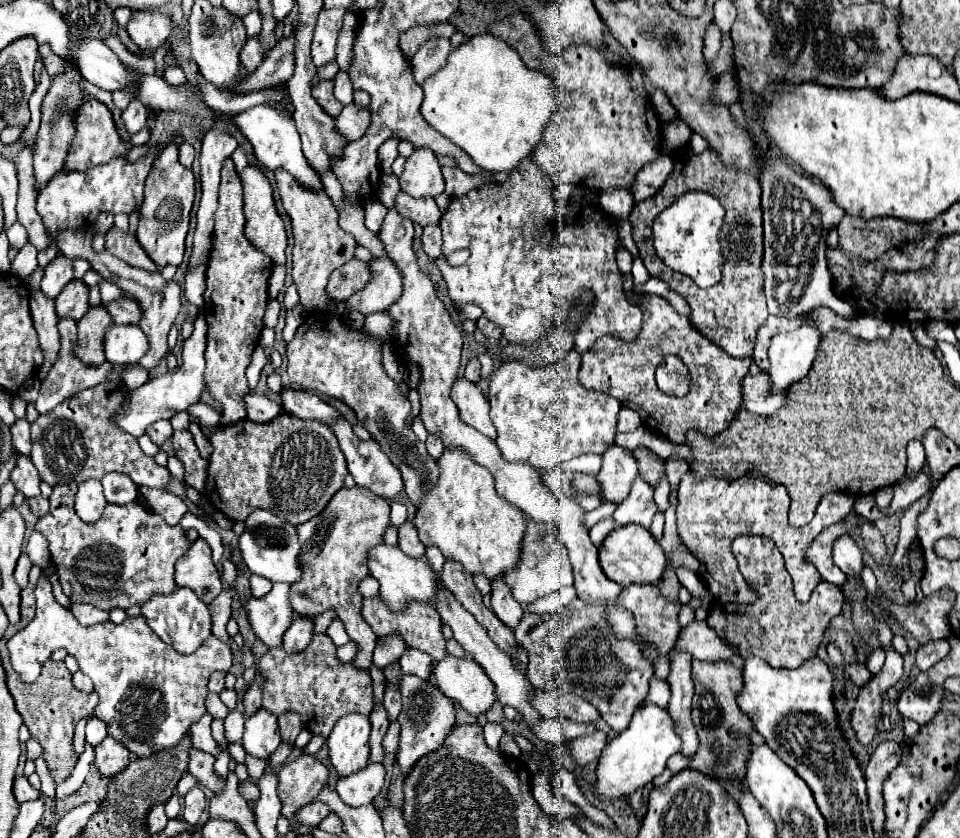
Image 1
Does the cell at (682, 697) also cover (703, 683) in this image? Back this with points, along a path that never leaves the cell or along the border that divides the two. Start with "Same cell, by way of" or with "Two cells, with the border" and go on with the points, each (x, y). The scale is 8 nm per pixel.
Two cells, with the border (680, 752), (684, 757), (692, 758), (696, 755), (700, 746), (700, 740), (691, 716), (692, 699), (694, 698), (694, 682), (691, 678), (693, 659)

